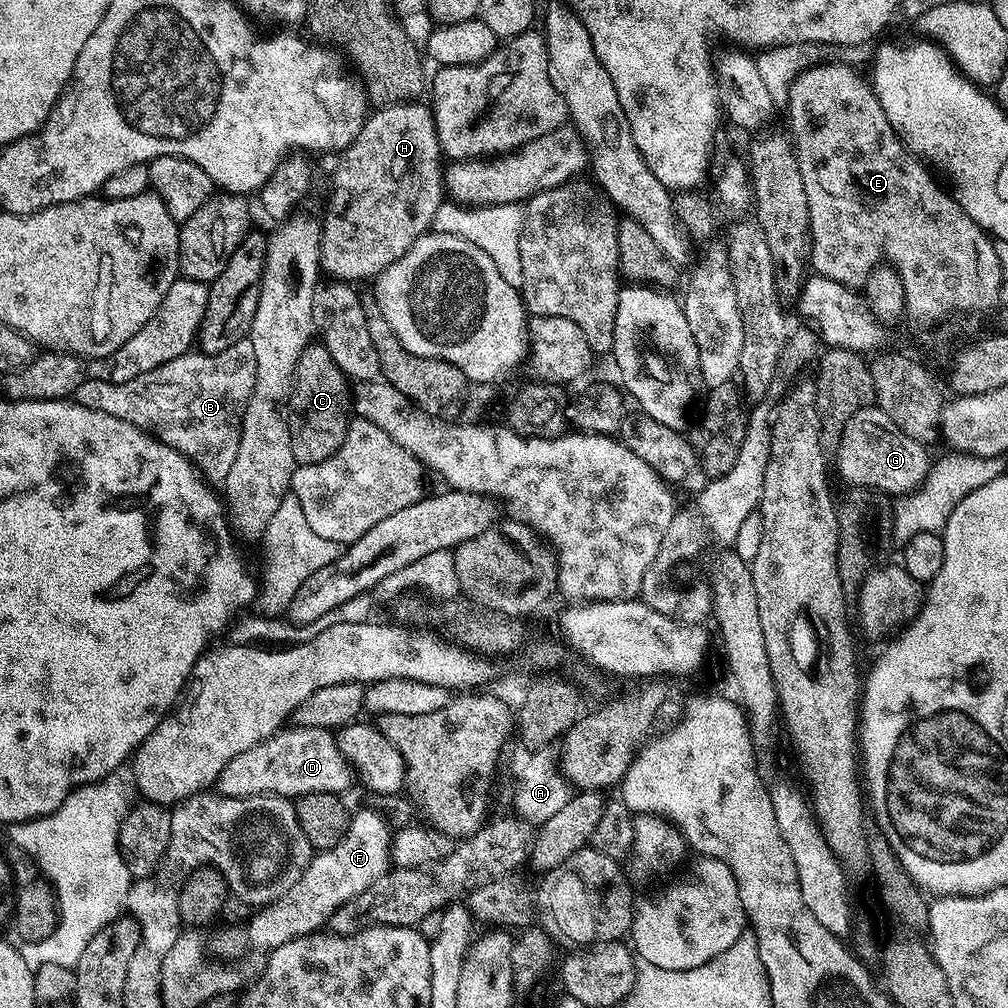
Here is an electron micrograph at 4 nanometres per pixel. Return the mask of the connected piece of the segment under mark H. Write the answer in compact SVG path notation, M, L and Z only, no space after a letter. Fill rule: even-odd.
M405 102L403 104L390 104L377 107L362 126L362 130L358 134L356 141L350 147L345 148L342 155L337 159L341 160L337 162L336 173L332 176L332 197L329 198L328 209L324 212L324 226L322 224L322 227L319 229L320 266L329 277L345 282L357 282L356 280L364 280L367 276L375 278L388 269L394 262L398 262L398 258L405 256L414 246L416 239L431 229L434 214L446 196L446 189L444 187L444 170L446 164L442 159L440 143L436 137L436 119L432 116L432 109L427 103L420 103Z

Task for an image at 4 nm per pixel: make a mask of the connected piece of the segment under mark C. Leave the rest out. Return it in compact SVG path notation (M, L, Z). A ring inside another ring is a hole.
M309 342L298 358L296 369L292 371L292 386L286 397L286 419L290 430L290 450L297 465L321 464L338 451L346 438L350 423L350 381L334 358L330 358L330 350L326 350L323 342Z

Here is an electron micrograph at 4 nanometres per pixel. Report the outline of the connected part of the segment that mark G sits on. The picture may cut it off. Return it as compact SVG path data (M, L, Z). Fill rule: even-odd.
M865 406L851 413L840 432L840 445L836 448L836 468L845 480L845 485L857 488L877 488L893 498L920 487L928 477L929 450L923 443L907 437L899 429L887 423L879 424L881 411L876 406Z

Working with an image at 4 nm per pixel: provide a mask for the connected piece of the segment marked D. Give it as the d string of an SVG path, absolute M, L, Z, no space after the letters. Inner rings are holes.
M285 726L280 731L275 732L270 738L266 738L262 742L258 742L258 746L250 746L250 750L246 750L246 754L238 754L238 758L234 758L234 762L230 762L226 766L226 770L222 770L222 774L218 774L214 788L221 796L229 796L230 798L242 798L243 796L286 796L295 798L302 794L310 794L311 792L335 792L343 793L344 788L344 768L346 772L346 761L336 748L335 735L326 728L301 728L299 726Z

